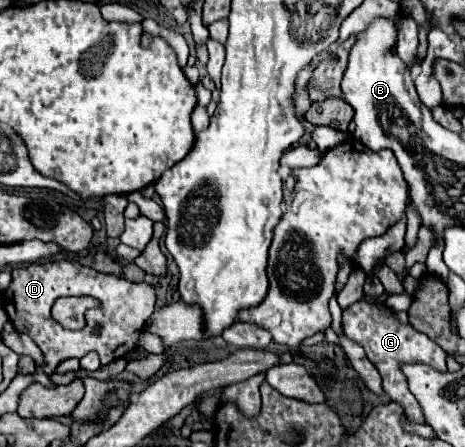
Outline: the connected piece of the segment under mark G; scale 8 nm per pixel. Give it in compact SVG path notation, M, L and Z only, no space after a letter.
M354 302L352 306L344 308L342 310L342 326L344 326L344 334L352 342L360 344L364 348L368 360L372 364L376 364L378 372L382 374L384 392L390 396L390 400L398 402L412 422L426 424L422 406L418 404L416 396L412 396L412 392L408 388L408 380L404 378L402 366L408 364L408 362L422 362L426 366L432 366L438 372L446 372L446 354L444 354L444 350L436 342L432 342L428 336L414 330L410 324L398 322L386 310L378 310L374 306L368 306L366 302Z

